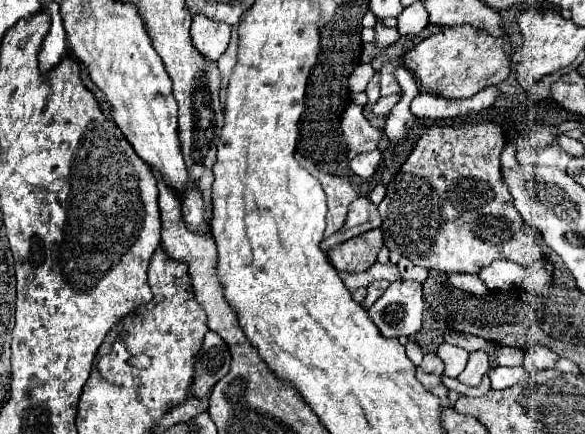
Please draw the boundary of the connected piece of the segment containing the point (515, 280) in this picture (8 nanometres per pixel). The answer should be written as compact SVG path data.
M499 259L499 261L491 262L491 265L487 265L487 269L483 269L479 277L493 292L505 292L511 288L523 289L522 281L525 277L525 269L515 265L513 261Z

